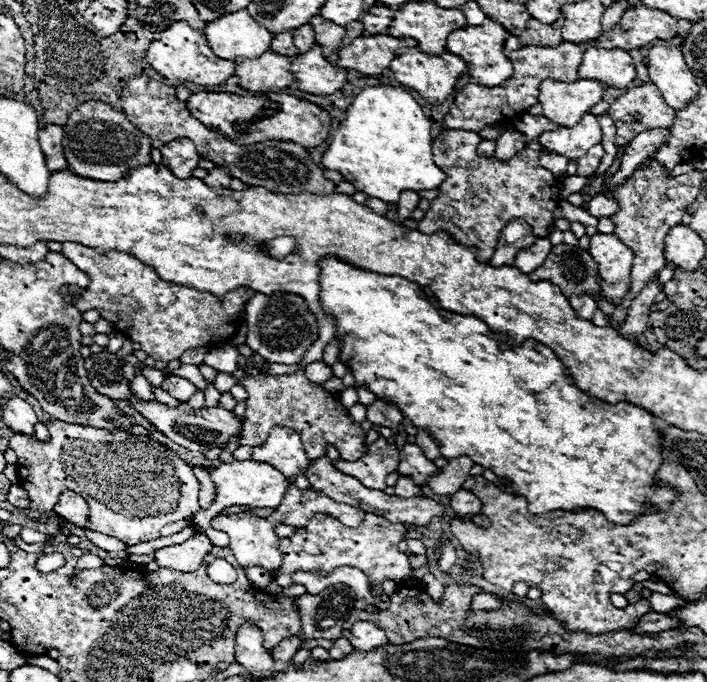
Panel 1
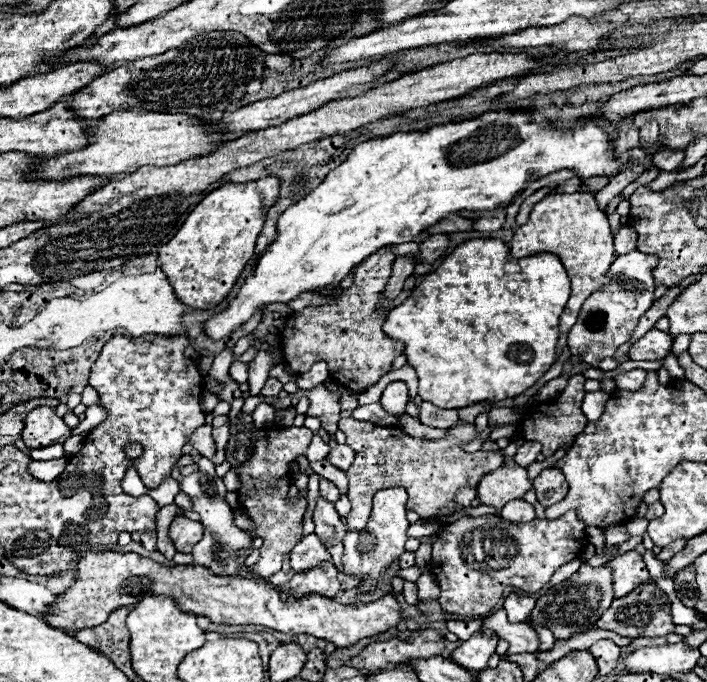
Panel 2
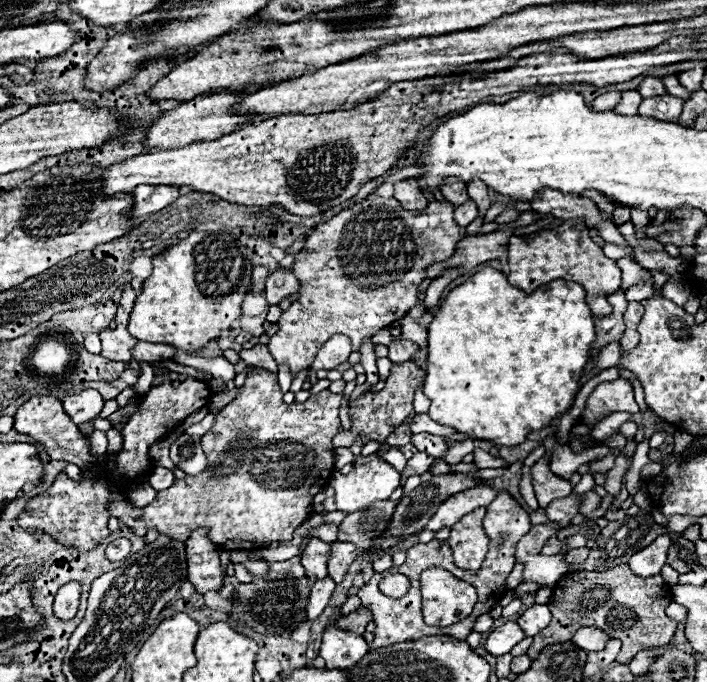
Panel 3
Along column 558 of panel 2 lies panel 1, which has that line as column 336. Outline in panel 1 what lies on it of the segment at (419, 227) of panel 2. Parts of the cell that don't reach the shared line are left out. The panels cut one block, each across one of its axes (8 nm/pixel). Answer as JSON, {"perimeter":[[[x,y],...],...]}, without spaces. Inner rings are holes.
{"perimeter":[[[370,86],[364,88],[346,110],[346,118],[340,122],[332,136],[328,150],[322,154],[322,164],[328,170],[336,170],[356,186],[356,190],[368,196],[380,198],[382,202],[398,202],[404,190],[434,190],[444,182],[444,172],[434,164],[430,120],[424,116],[420,104],[402,88],[394,86]]]}

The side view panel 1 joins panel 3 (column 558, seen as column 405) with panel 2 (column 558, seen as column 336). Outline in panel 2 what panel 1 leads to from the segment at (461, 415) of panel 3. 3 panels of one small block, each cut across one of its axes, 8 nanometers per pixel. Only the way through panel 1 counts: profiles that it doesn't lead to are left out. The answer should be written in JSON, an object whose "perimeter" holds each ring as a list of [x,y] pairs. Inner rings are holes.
{"perimeter":[[[478,238],[458,246],[436,272],[420,282],[412,296],[396,306],[384,332],[394,340],[404,340],[408,364],[420,378],[418,394],[422,400],[440,408],[466,408],[478,402],[498,402],[516,398],[534,386],[556,362],[558,322],[570,298],[570,280],[552,254],[536,254],[522,260],[508,260],[502,240]]]}

